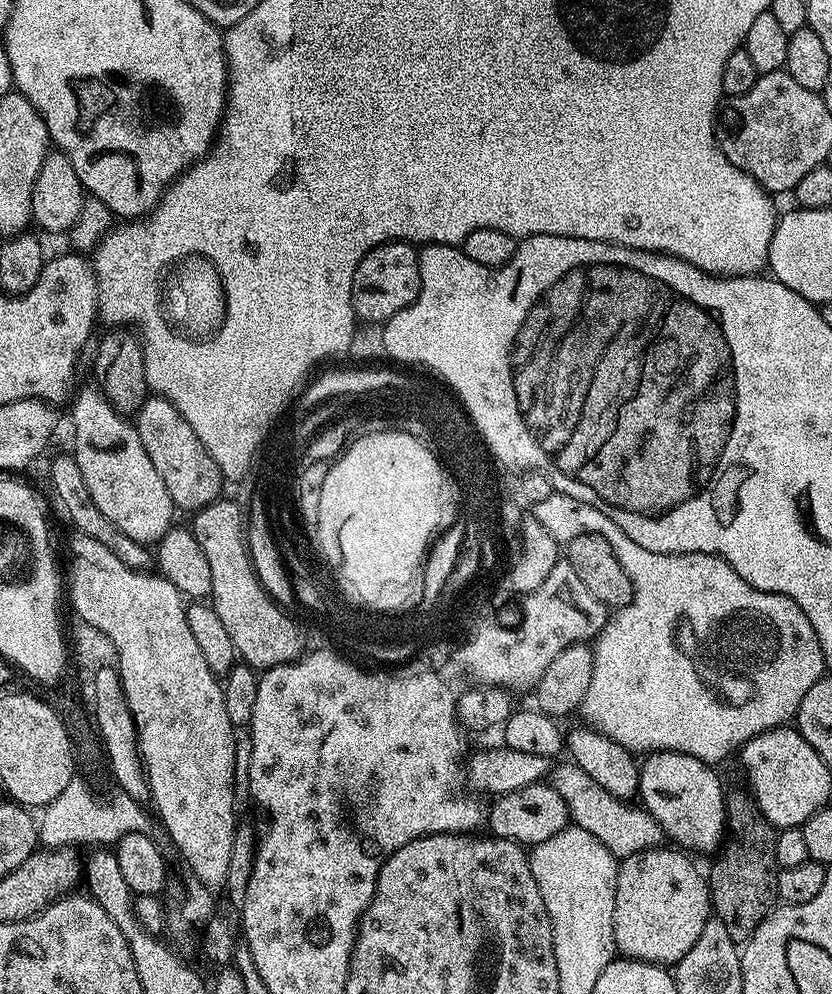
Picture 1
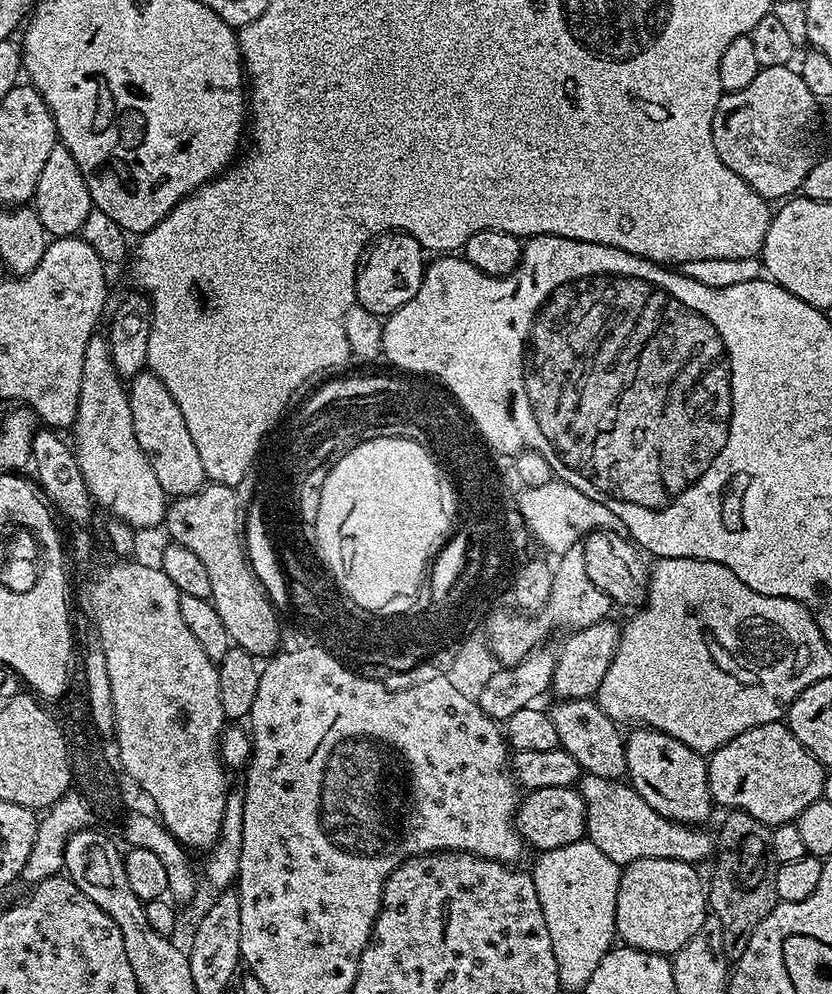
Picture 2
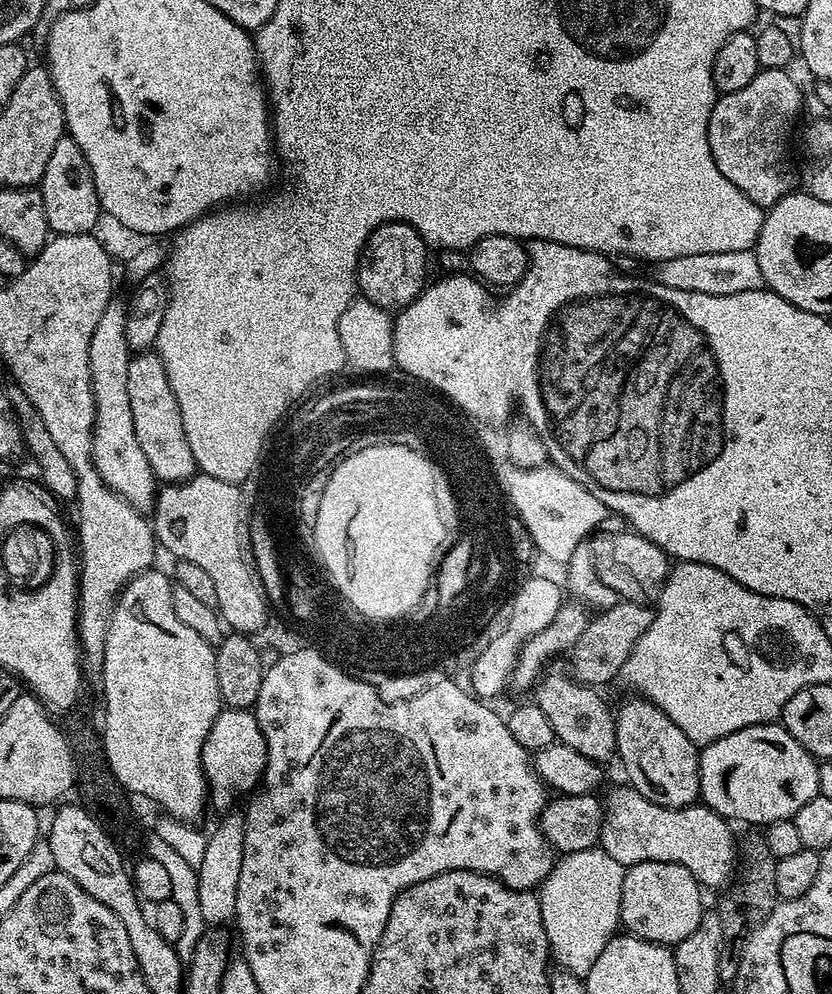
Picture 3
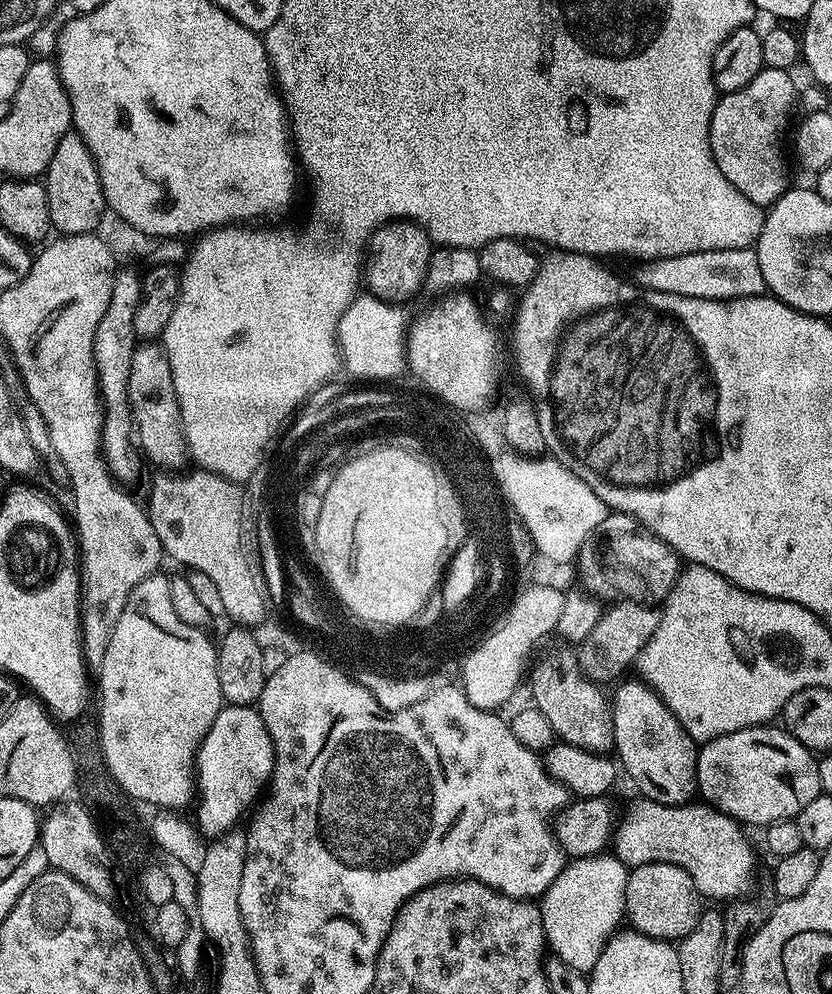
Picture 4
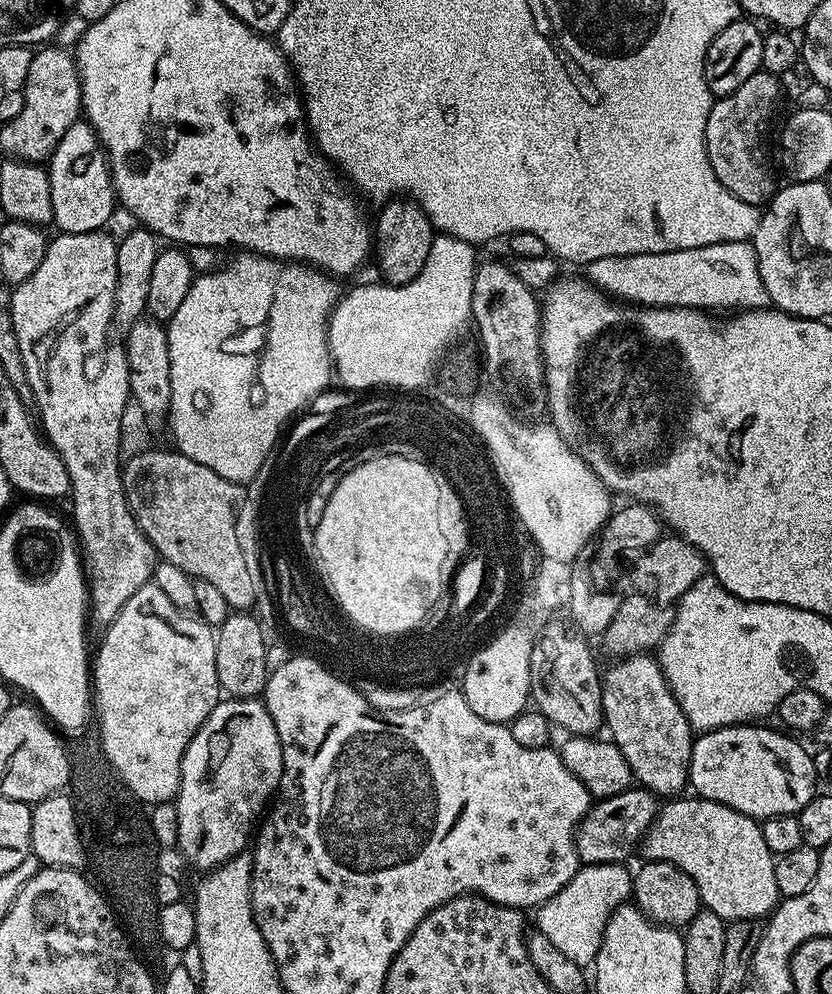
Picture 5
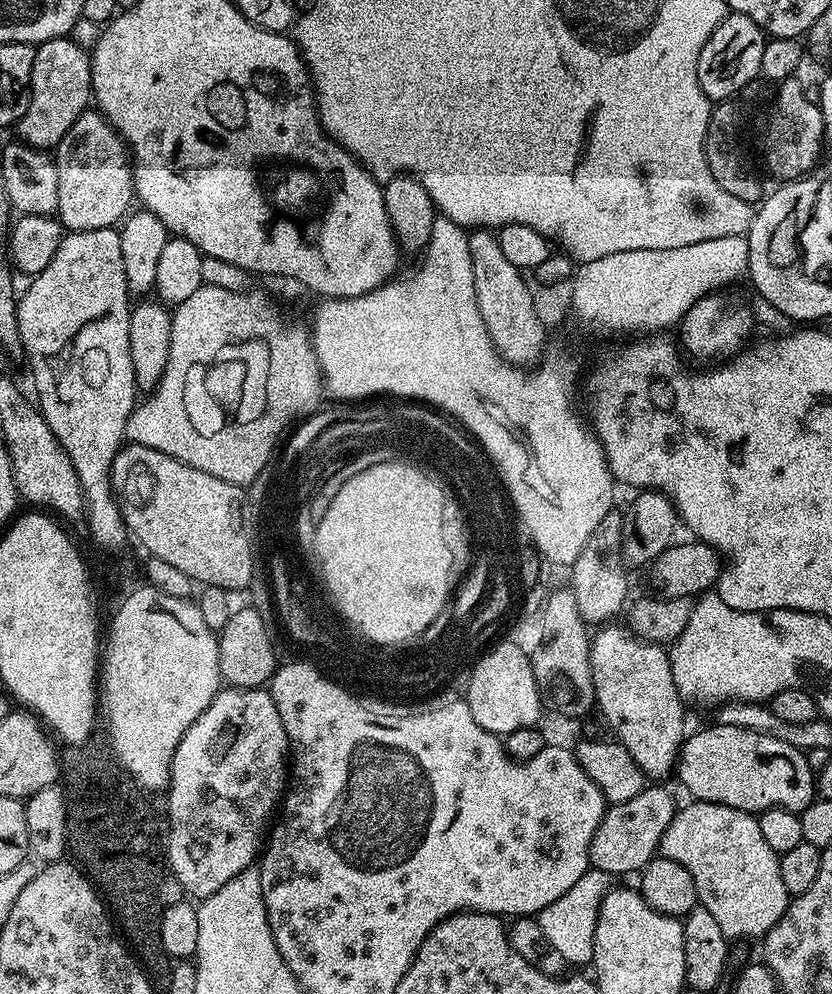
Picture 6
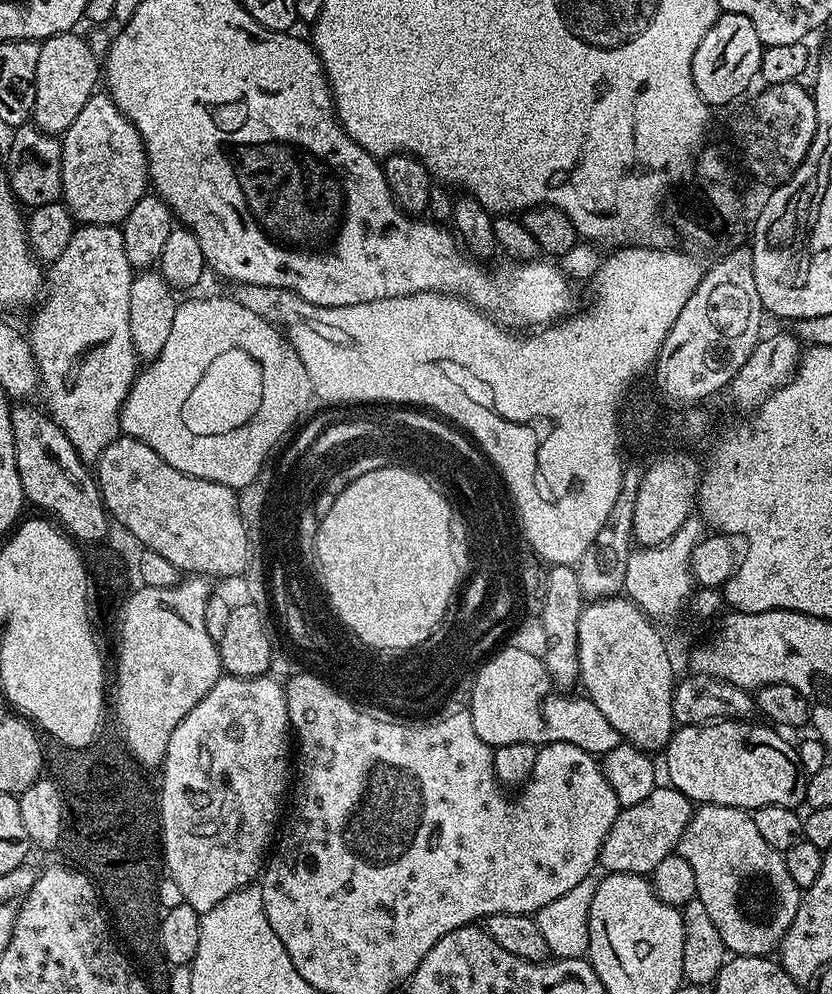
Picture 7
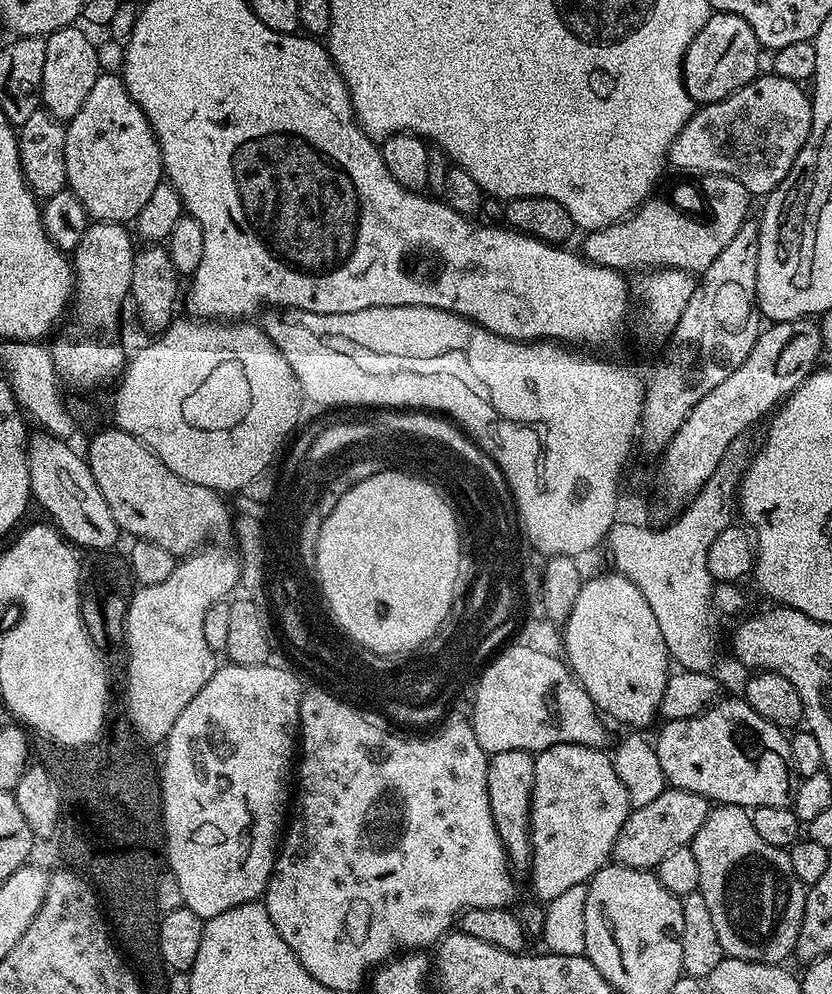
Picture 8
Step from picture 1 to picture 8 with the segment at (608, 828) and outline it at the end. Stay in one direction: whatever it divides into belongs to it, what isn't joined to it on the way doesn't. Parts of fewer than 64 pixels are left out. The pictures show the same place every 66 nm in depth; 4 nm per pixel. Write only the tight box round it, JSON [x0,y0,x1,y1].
[690,804,808,964]

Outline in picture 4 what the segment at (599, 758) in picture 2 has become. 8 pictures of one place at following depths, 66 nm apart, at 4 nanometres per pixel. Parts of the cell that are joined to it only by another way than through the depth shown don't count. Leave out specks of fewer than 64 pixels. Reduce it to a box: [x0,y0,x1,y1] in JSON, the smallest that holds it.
[530,642,613,753]

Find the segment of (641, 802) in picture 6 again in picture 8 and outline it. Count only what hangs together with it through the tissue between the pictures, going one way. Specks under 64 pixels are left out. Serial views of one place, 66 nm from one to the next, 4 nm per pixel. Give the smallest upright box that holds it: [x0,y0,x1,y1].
[612,786,710,870]

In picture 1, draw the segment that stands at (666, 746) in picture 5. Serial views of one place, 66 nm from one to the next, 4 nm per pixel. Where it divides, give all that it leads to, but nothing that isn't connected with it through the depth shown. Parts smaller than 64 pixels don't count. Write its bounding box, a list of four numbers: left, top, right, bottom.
[639,752,726,854]

